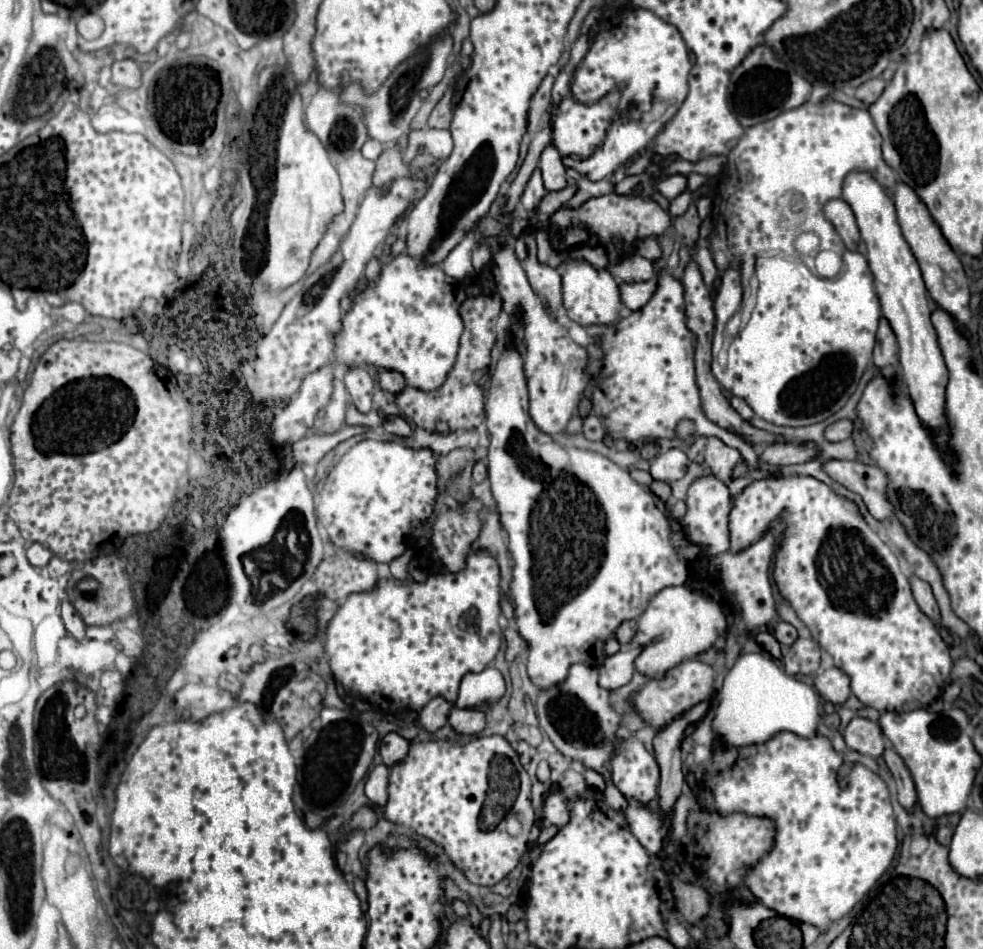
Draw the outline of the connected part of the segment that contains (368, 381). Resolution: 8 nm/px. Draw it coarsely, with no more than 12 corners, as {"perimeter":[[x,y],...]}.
{"perimeter":[[350,366],[344,384],[360,412],[372,408],[374,380],[366,366]]}

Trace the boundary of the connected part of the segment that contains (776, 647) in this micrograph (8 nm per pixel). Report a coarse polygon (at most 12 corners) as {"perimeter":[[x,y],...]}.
{"perimeter":[[758,632],[756,642],[774,658],[782,658],[780,642],[772,632]]}

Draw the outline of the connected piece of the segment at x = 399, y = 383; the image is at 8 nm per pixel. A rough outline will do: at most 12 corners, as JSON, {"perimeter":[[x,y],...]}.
{"perimeter":[[396,370],[380,372],[380,388],[398,394],[406,380]]}

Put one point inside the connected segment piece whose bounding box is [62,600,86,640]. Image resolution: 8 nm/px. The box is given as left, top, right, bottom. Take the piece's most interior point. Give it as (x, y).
(74, 625)

